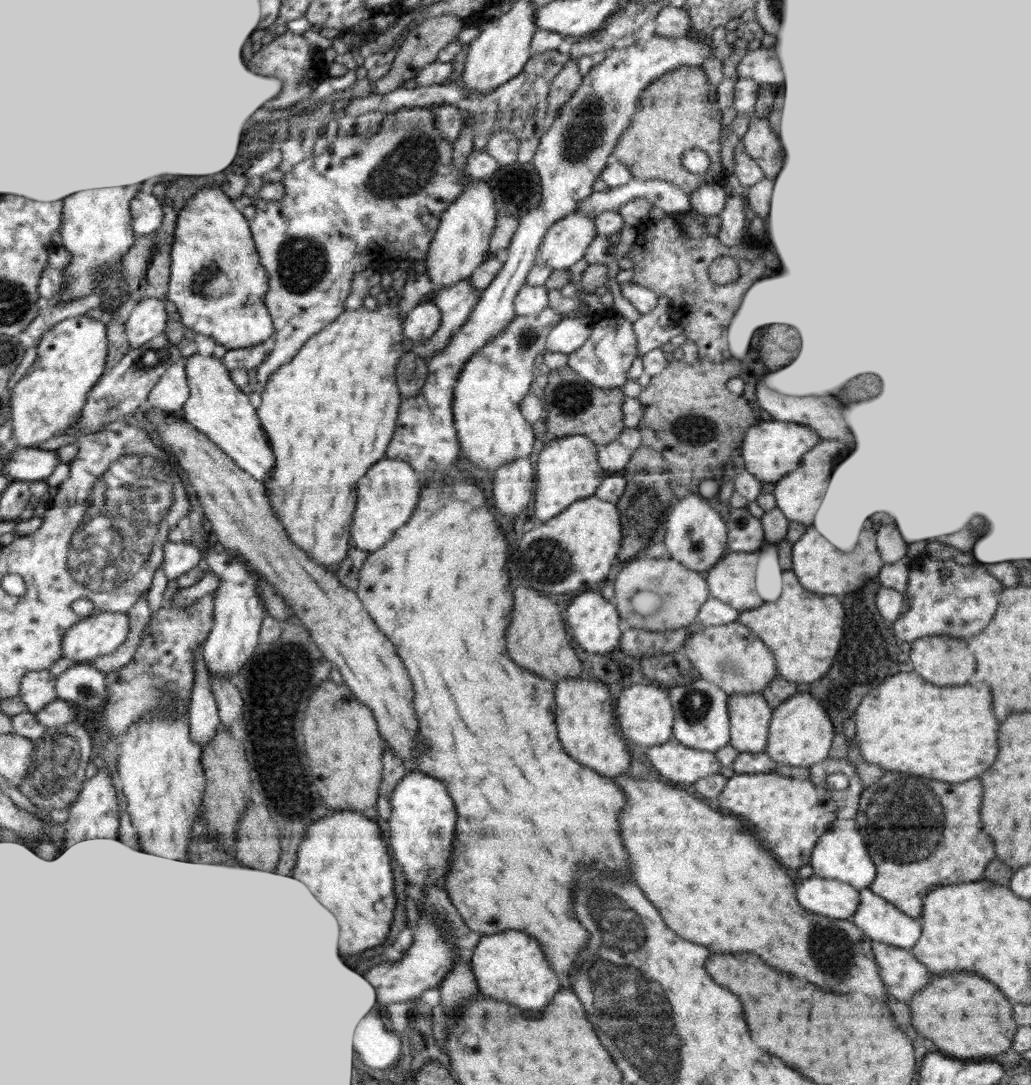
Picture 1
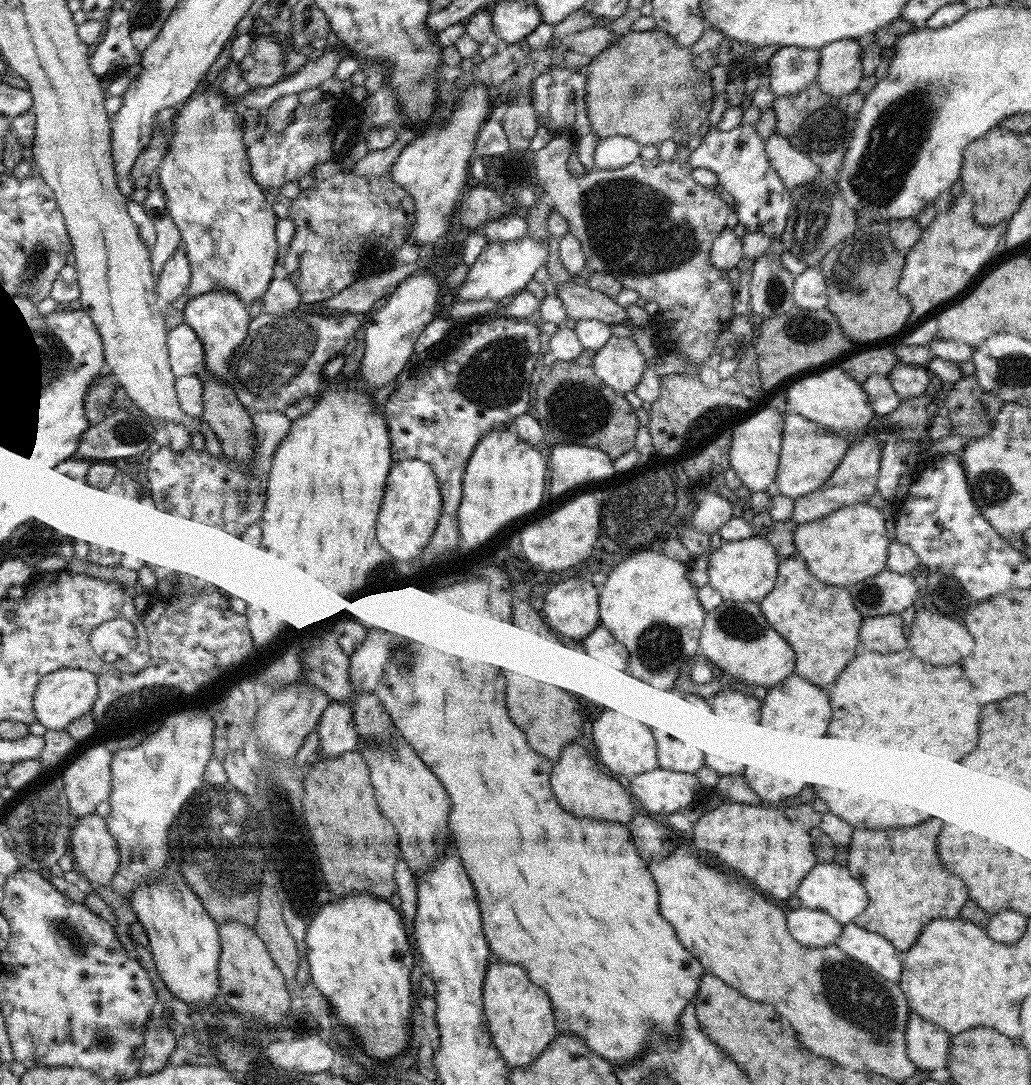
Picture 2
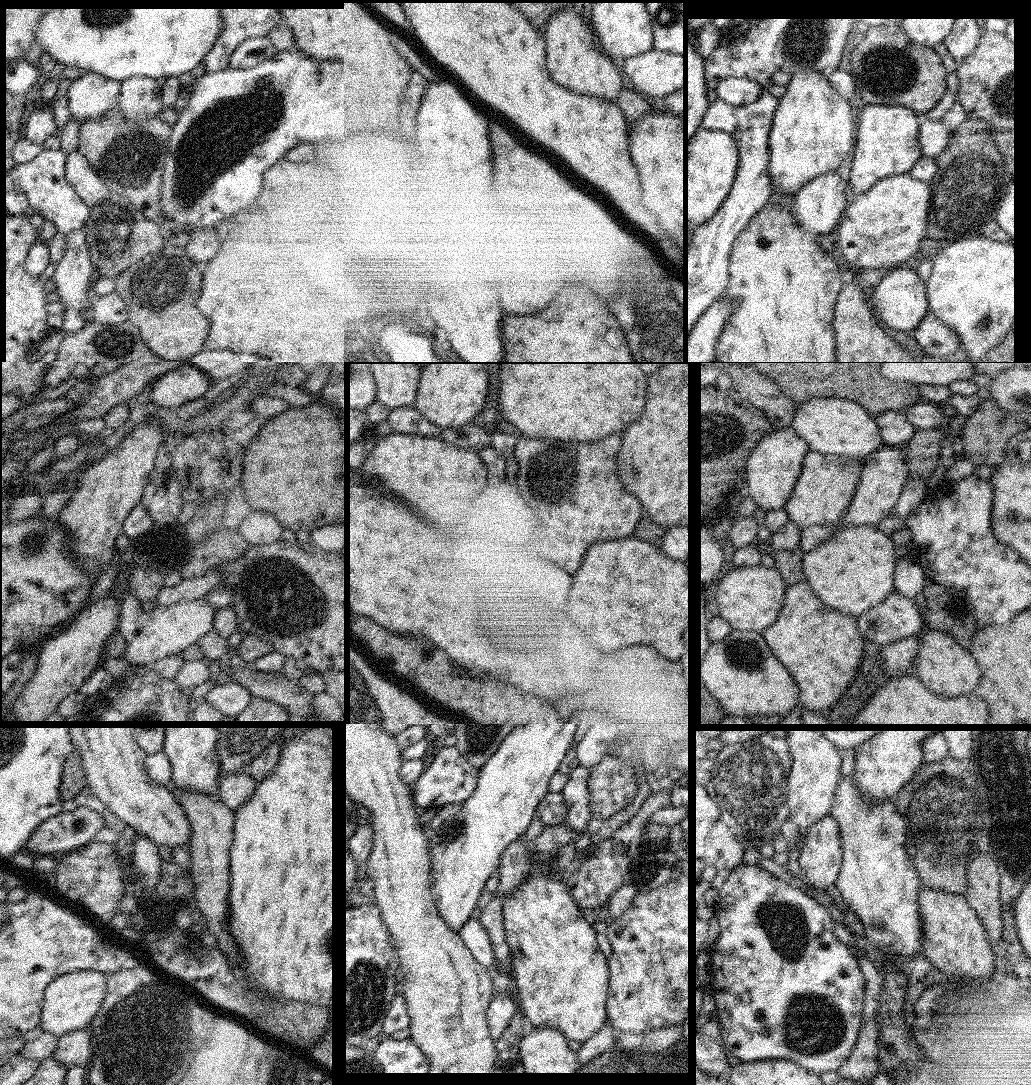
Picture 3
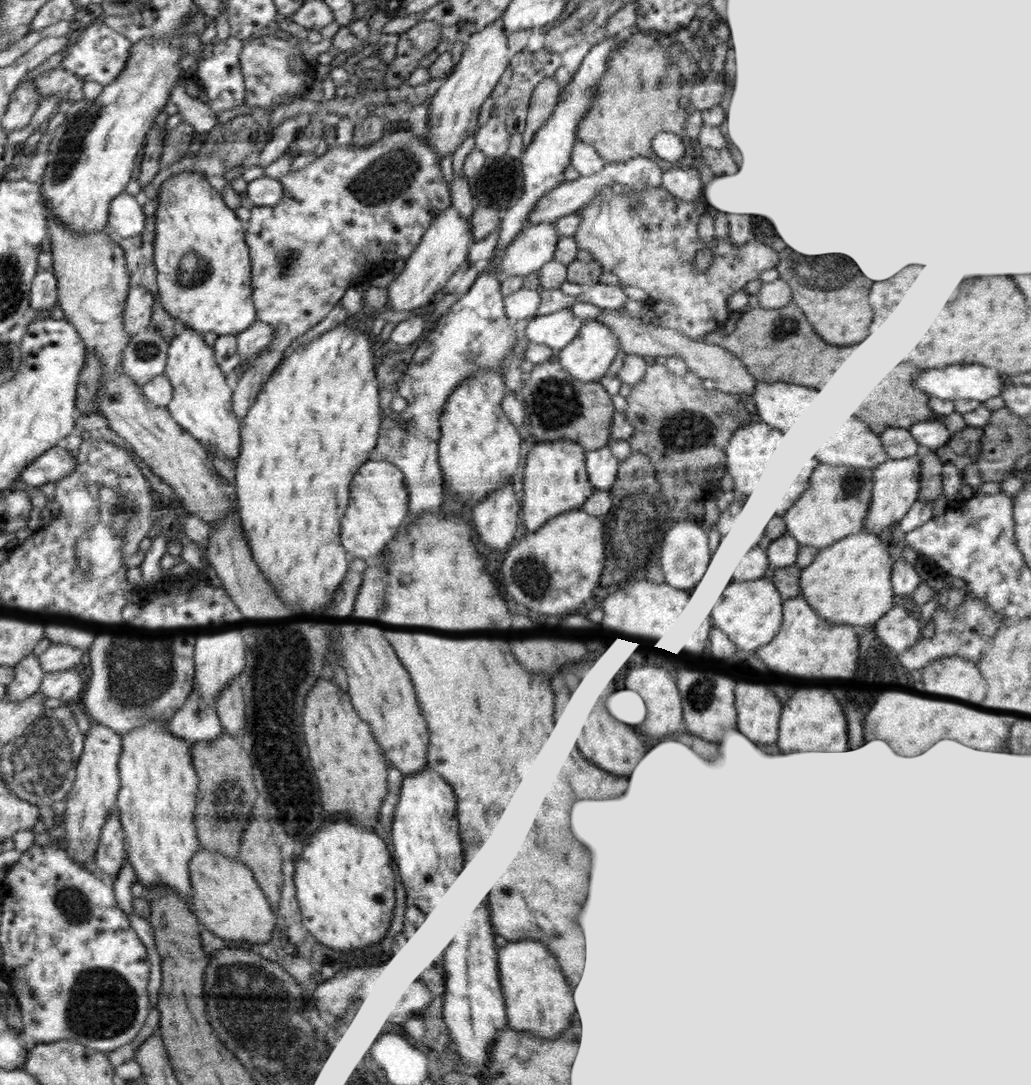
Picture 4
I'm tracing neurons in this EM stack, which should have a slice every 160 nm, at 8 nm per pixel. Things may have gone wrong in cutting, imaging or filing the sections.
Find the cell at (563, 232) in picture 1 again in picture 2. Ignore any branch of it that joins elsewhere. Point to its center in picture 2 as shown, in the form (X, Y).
(506, 269)

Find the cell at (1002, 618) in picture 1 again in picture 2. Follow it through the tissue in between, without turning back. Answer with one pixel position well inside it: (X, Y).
(1030, 642)

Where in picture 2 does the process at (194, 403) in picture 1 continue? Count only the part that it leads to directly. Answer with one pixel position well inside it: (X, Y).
(223, 321)

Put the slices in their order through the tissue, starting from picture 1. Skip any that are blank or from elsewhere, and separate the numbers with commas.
1, 4, 3, 2

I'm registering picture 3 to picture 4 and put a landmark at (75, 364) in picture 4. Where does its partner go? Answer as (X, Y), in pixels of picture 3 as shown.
(71, 740)

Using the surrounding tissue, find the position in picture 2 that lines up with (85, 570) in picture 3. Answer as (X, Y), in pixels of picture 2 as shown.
(441, 193)

